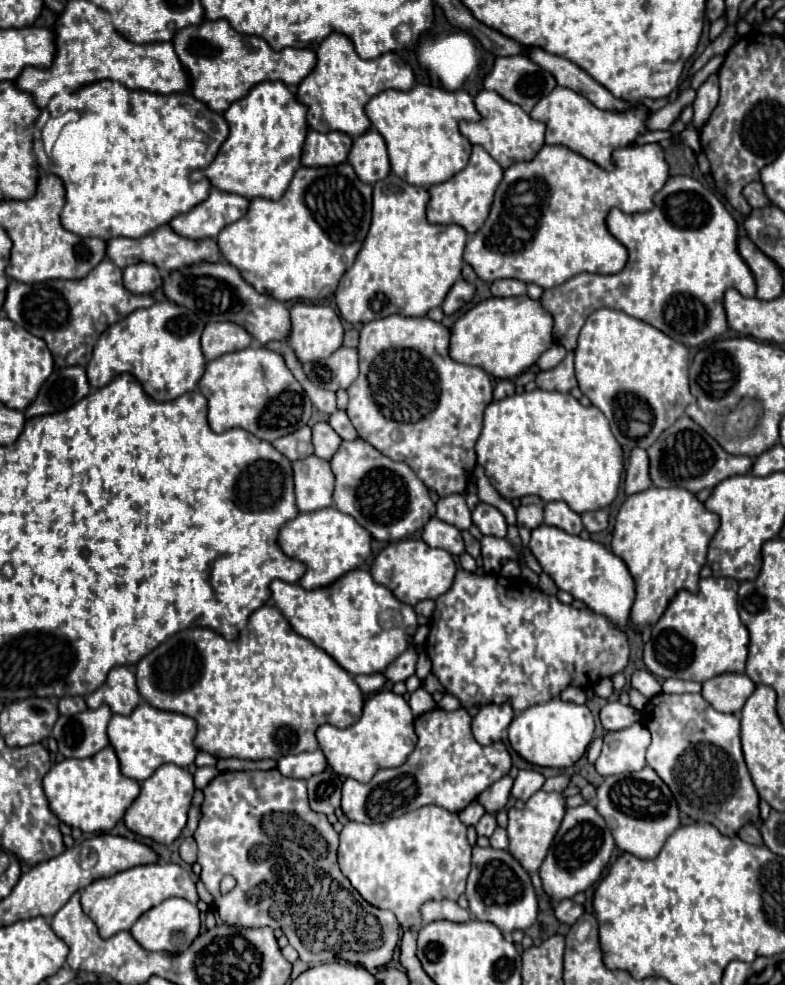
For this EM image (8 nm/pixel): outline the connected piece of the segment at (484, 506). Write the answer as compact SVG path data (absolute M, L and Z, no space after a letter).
M480 503L474 513L472 513L472 523L484 533L484 535L496 535L496 537L506 537L508 531L508 523L504 519L504 515L488 505L488 503Z

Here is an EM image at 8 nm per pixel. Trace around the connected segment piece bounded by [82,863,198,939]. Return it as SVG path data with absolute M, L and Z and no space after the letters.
M148 863L90 883L82 891L82 909L96 923L100 937L108 939L118 931L128 931L142 913L170 897L182 897L190 903L198 903L196 885L190 879L188 871L176 863Z

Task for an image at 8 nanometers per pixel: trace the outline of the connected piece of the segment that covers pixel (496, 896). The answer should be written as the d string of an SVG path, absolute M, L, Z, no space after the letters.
M474 847L472 871L468 875L466 899L470 905L470 915L480 921L490 921L502 933L526 931L538 917L538 899L530 883L530 875L522 865L508 853L492 847Z

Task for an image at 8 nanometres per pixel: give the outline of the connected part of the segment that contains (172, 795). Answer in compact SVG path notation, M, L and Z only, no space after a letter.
M166 763L158 767L158 771L142 783L142 791L138 799L130 805L130 809L124 815L124 823L130 831L134 831L140 837L148 837L160 845L170 845L176 841L182 833L182 829L188 823L188 809L194 797L194 777L188 769L182 769L178 765Z

